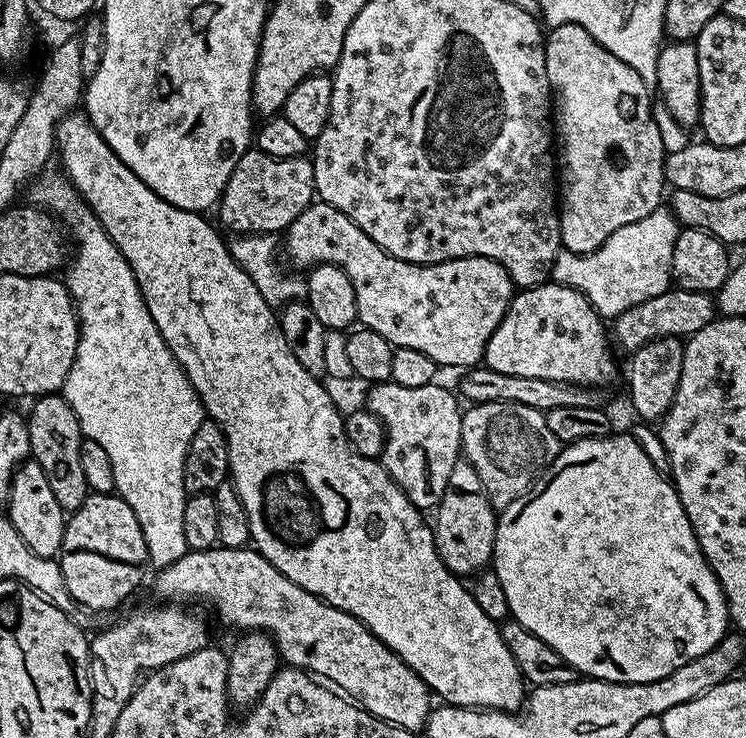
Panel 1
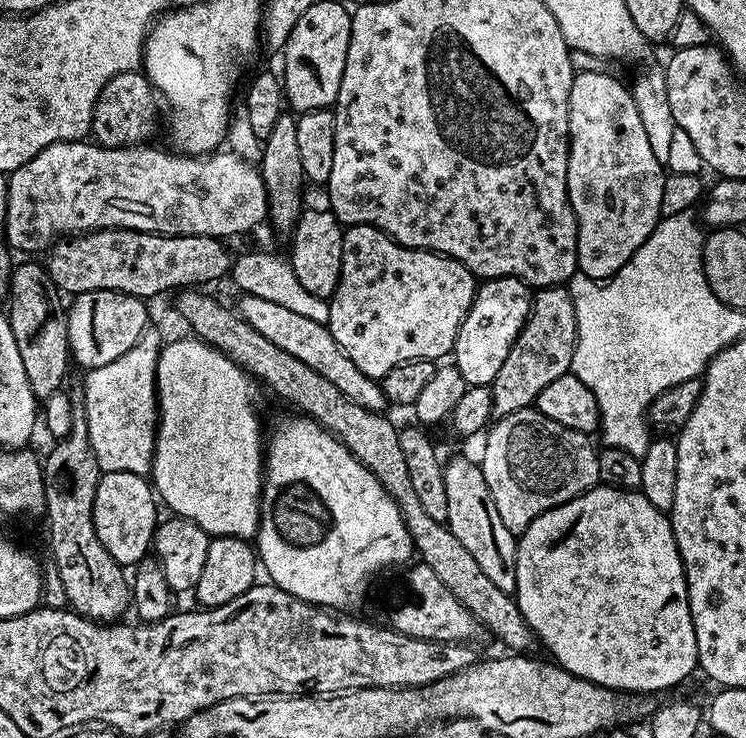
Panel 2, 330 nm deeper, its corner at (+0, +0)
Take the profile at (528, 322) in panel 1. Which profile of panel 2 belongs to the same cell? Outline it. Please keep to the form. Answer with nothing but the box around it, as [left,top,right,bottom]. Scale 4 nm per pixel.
[454,276,532,385]

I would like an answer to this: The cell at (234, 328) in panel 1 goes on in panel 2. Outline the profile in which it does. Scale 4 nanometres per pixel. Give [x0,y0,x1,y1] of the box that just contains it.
[254,414,413,610]

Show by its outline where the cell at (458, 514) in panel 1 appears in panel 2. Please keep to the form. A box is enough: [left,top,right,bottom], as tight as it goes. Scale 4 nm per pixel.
[490,286,576,417]

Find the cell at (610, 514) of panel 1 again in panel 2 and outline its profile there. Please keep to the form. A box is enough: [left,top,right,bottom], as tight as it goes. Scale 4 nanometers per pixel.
[516,486,698,694]

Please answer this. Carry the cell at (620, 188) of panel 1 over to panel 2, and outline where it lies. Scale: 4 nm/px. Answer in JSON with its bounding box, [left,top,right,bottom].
[568,70,666,281]

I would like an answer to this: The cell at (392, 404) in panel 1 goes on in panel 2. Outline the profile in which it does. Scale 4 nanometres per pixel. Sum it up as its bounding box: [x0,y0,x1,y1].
[444,460,517,594]

